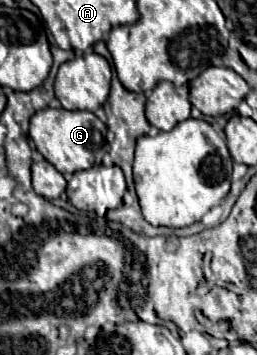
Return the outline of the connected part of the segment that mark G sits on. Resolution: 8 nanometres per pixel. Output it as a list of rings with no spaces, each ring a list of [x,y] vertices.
[[[41,109],[31,117],[29,137],[33,139],[37,151],[63,175],[71,175],[81,169],[91,169],[99,165],[107,153],[105,141],[107,125],[101,123],[91,111],[67,111],[67,109]]]

